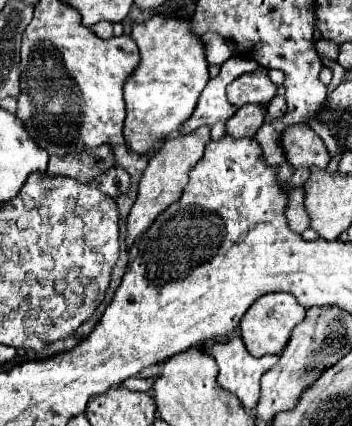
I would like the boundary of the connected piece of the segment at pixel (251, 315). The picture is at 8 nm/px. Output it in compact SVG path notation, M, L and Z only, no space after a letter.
M275 293L275 295L263 295L263 299L257 299L249 309L247 315L243 315L239 323L241 339L247 347L247 351L253 357L263 357L269 353L281 353L287 345L287 339L295 325L299 325L305 319L305 309L299 307L297 299L287 293Z

